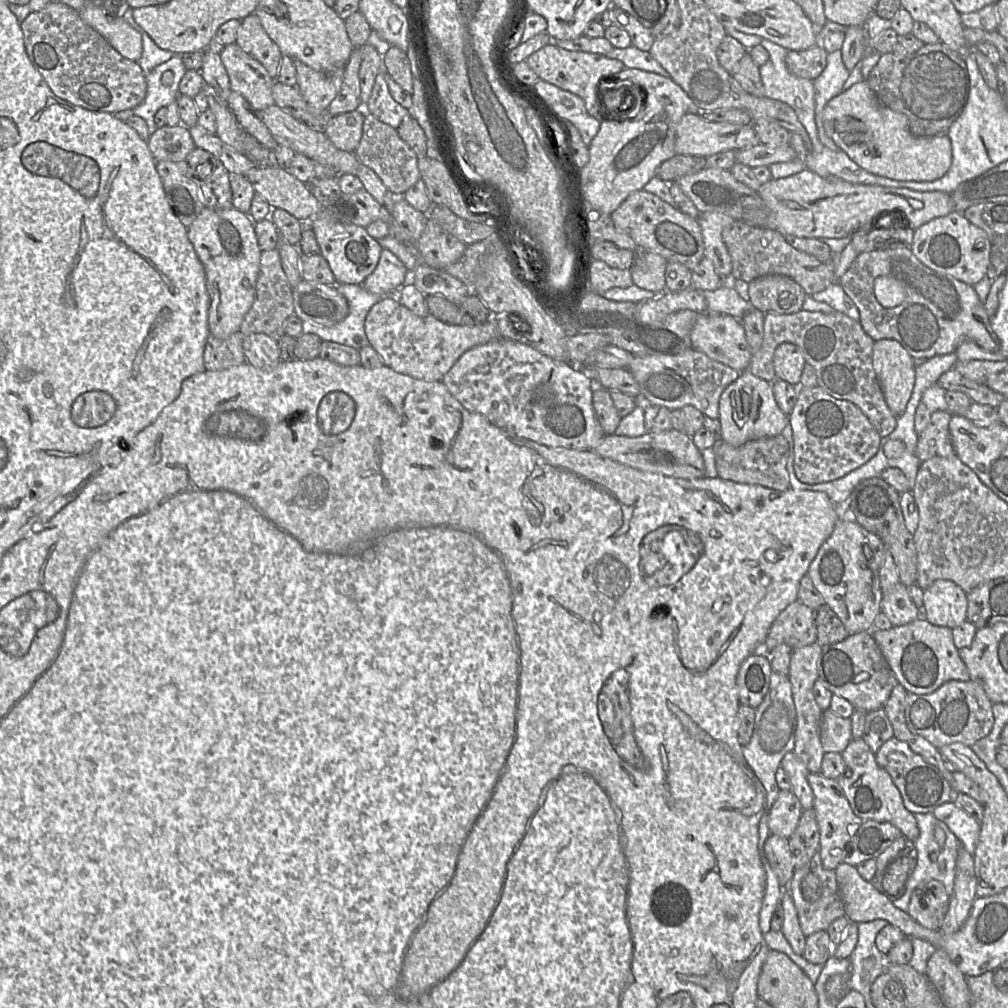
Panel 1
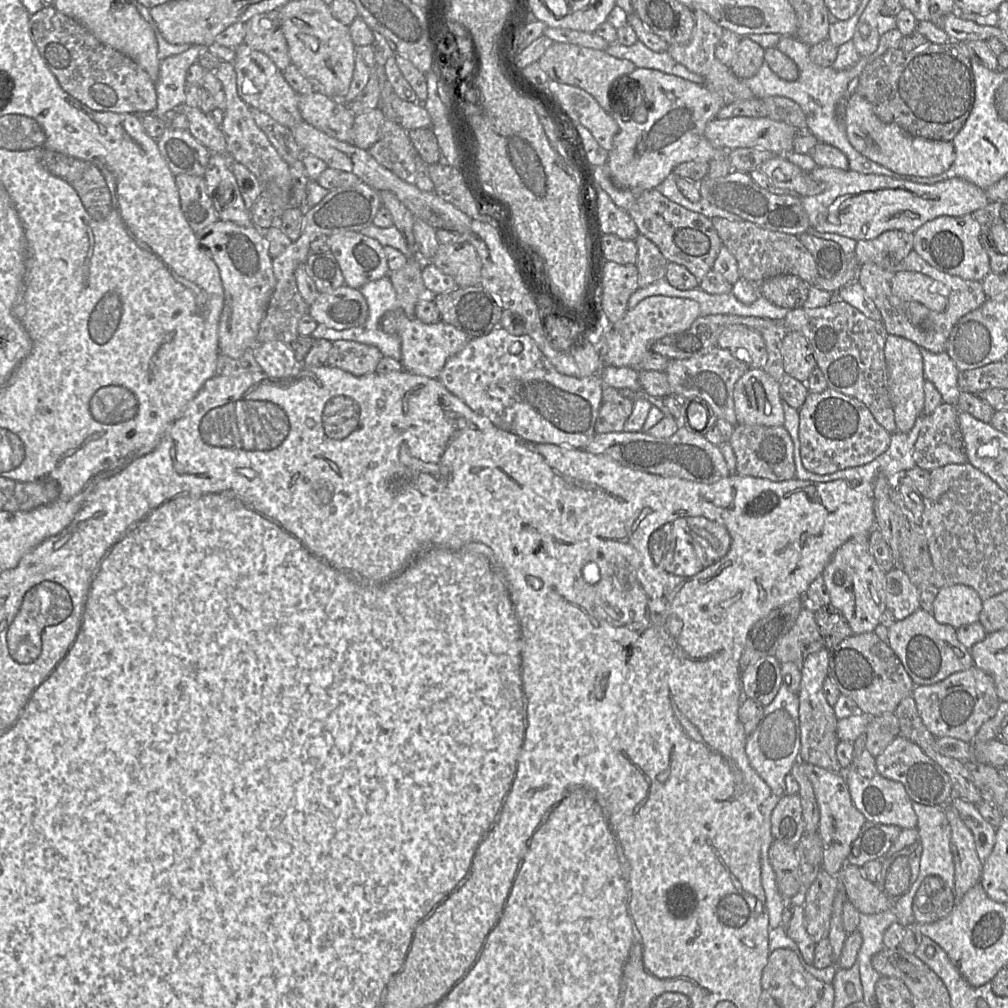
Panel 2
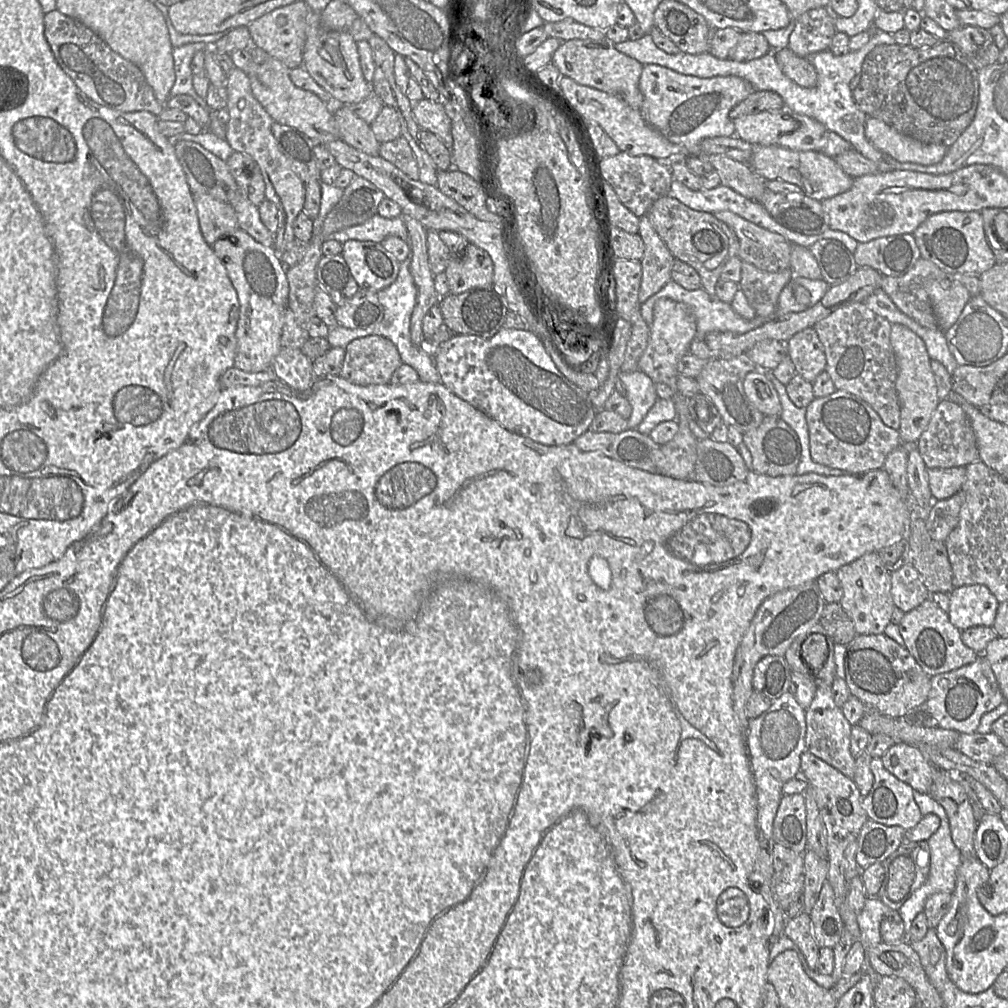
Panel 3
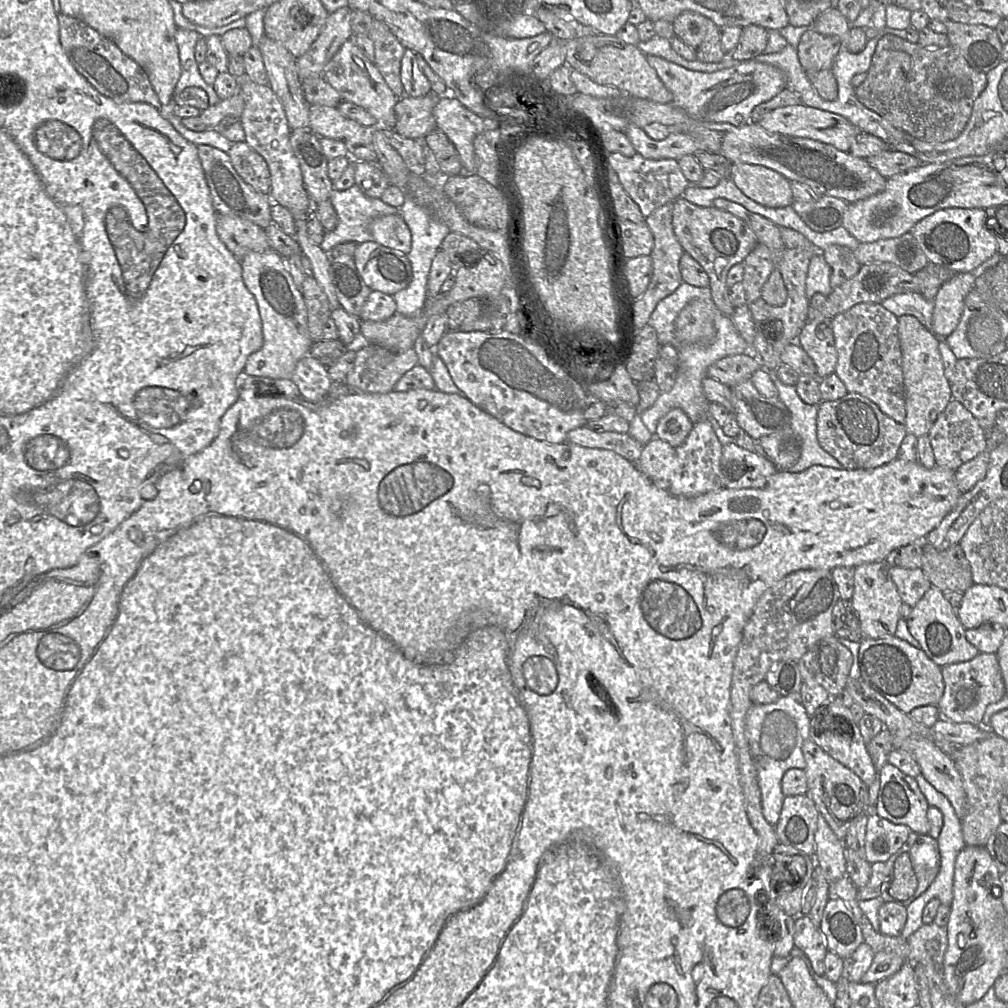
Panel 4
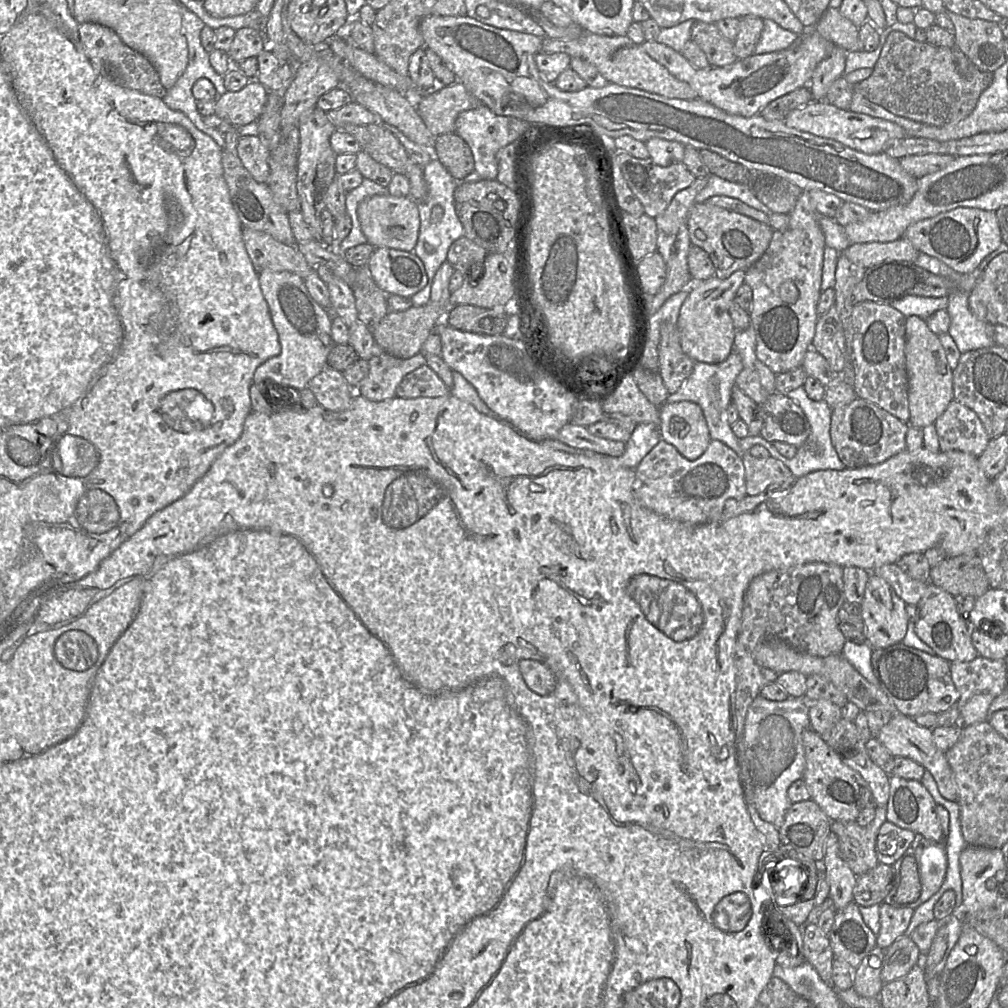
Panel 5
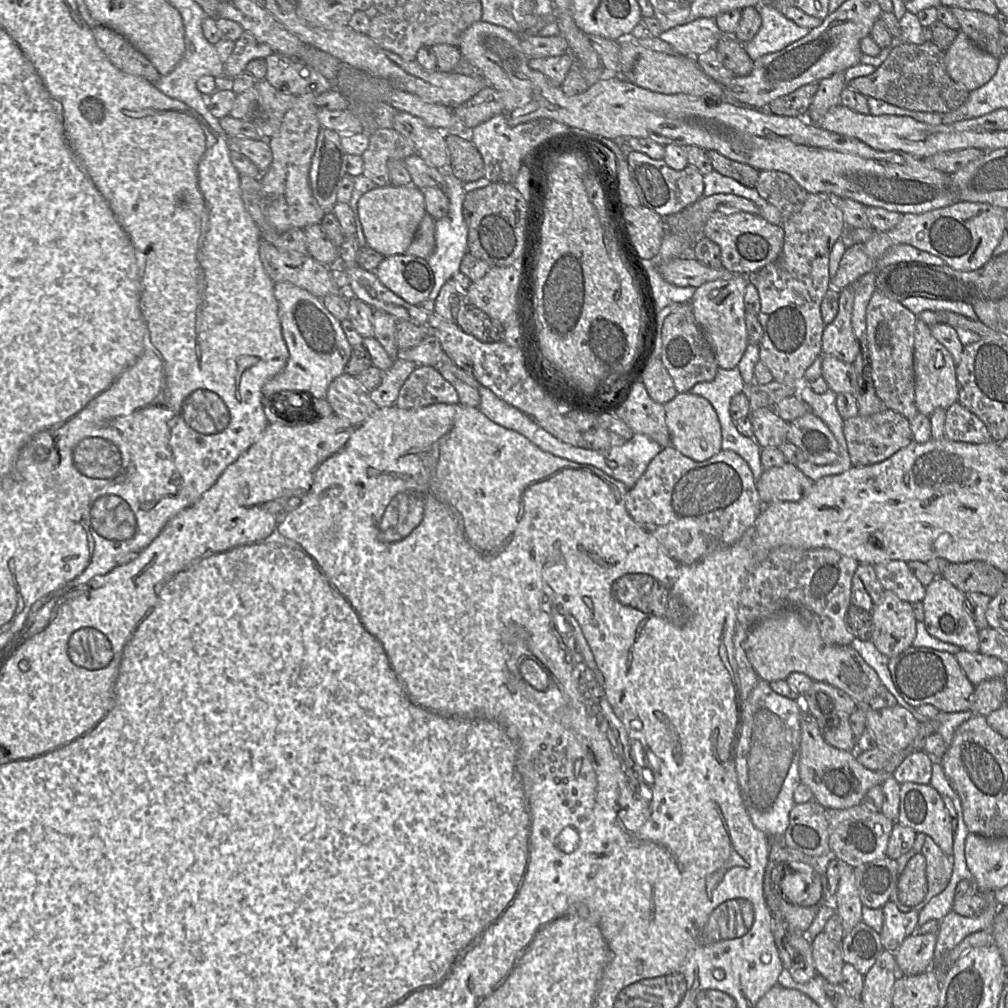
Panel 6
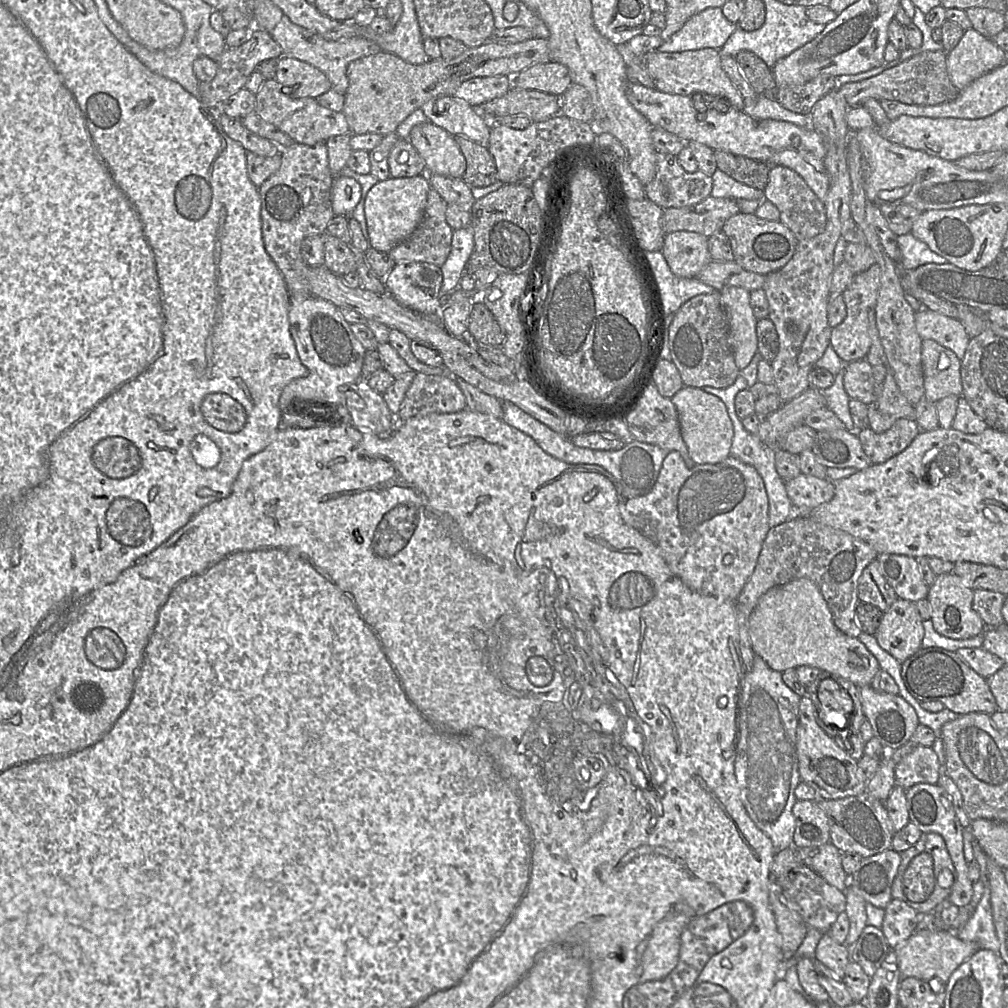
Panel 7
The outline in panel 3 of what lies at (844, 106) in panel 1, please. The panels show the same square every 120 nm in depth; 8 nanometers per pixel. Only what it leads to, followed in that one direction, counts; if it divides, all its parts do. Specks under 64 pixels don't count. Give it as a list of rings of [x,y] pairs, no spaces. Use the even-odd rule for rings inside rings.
[[[867,117],[865,136],[876,149],[899,162],[933,165],[944,158],[949,148],[938,144],[922,143],[873,117]]]

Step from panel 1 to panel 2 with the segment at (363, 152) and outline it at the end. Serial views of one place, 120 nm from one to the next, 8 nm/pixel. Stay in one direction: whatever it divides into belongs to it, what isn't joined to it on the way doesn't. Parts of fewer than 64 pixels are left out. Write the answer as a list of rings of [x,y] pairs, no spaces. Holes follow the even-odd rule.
[[[385,119],[378,141],[367,149],[368,153],[384,168],[408,184],[415,184],[417,151],[407,131],[398,123]]]

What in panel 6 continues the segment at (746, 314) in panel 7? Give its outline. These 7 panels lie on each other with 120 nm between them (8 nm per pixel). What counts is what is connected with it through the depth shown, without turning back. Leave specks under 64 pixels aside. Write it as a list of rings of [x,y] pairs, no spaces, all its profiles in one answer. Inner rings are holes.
[[[745,275],[706,282],[695,289],[690,301],[694,317],[713,350],[720,369],[736,368],[749,344],[744,306],[744,294],[748,283]]]

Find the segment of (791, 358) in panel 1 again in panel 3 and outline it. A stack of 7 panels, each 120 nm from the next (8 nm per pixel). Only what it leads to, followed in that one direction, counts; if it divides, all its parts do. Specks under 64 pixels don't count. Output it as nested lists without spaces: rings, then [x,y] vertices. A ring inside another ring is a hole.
[[[813,327],[794,334],[787,342],[787,356],[791,359],[797,375],[813,382],[825,371],[826,356],[824,347]]]

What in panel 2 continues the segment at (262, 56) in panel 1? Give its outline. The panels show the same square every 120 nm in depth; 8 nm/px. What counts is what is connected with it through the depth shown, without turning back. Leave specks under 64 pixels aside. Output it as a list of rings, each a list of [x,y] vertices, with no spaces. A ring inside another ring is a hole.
[[[278,10],[254,15],[245,30],[244,44],[267,55],[279,70],[292,64]]]

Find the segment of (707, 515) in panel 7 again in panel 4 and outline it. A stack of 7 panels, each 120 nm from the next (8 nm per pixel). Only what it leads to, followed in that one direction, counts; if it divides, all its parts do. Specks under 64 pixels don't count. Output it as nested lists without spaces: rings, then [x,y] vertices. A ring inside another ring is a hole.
[[[707,419],[695,423],[680,446],[671,446],[654,437],[644,446],[636,465],[656,487],[674,496],[691,498],[723,488],[719,479],[722,449],[717,428]]]

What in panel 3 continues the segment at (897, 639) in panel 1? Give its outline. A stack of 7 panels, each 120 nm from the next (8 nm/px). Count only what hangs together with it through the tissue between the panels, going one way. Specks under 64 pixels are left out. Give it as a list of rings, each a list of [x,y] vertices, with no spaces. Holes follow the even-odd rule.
[[[931,598],[905,614],[899,624],[899,631],[904,647],[930,677],[971,664],[979,655],[963,643],[961,631],[950,622],[948,613]]]

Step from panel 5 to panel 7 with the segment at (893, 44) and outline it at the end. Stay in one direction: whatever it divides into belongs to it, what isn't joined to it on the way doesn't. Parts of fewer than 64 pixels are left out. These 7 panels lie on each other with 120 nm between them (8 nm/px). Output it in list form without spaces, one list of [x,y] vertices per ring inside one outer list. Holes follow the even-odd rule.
[[[925,51],[882,73],[858,82],[840,84],[838,91],[849,107],[861,106],[867,99],[894,100],[908,105],[939,105],[957,98],[959,91],[950,82],[945,51]]]

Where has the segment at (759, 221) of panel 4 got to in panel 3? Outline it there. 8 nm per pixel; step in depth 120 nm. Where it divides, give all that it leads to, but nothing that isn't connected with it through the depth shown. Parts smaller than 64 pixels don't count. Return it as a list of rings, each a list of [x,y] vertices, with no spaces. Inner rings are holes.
[[[728,210],[713,215],[735,233],[739,242],[737,256],[742,262],[771,273],[790,268],[792,243],[785,237]]]

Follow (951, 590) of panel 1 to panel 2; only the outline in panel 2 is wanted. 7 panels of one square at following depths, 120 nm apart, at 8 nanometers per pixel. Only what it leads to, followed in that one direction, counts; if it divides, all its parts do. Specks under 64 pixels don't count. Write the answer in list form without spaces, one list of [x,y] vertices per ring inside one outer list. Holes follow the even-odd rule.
[[[955,584],[937,591],[932,615],[939,623],[958,629],[979,622],[982,607],[983,600],[973,588]]]

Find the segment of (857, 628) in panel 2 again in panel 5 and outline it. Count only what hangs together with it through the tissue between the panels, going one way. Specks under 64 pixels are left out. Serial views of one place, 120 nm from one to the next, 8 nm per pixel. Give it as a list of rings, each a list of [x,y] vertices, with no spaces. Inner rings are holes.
[[[871,572],[860,608],[867,643],[873,649],[902,643],[909,623],[906,605],[884,579]]]

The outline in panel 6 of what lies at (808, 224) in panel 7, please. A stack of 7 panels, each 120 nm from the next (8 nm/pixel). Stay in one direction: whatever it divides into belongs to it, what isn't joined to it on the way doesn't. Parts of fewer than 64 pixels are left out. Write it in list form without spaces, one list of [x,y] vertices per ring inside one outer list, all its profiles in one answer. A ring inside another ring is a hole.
[[[777,170],[760,171],[755,189],[763,199],[778,209],[782,224],[801,210],[809,194],[789,174]]]

